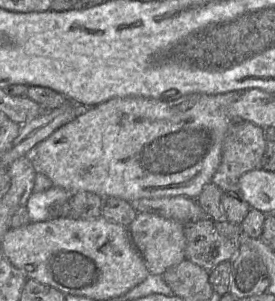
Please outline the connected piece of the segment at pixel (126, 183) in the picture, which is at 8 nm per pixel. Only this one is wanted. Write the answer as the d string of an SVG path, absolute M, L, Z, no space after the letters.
M193 93L172 101L112 98L89 107L39 143L30 154L33 166L72 195L92 192L127 202L175 196L196 199L219 167L223 141L233 123L227 107L240 95Z

